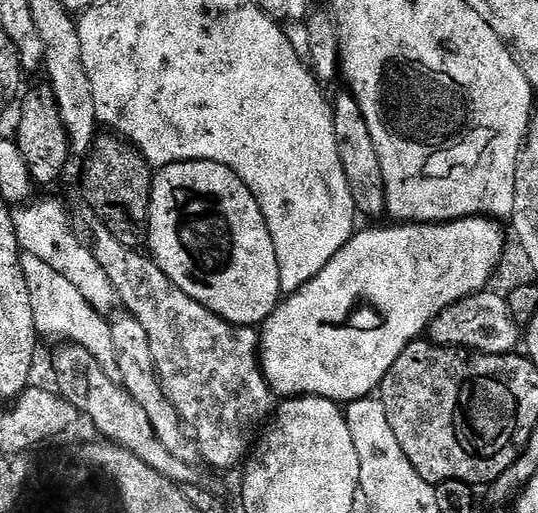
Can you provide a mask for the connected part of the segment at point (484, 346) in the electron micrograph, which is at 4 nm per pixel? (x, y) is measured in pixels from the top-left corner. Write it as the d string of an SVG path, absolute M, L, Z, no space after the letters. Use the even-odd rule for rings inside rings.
M492 290L476 292L461 302L449 306L431 324L429 336L434 343L454 348L470 348L476 352L488 352L494 356L514 353L521 344L521 328L511 314L510 303Z

